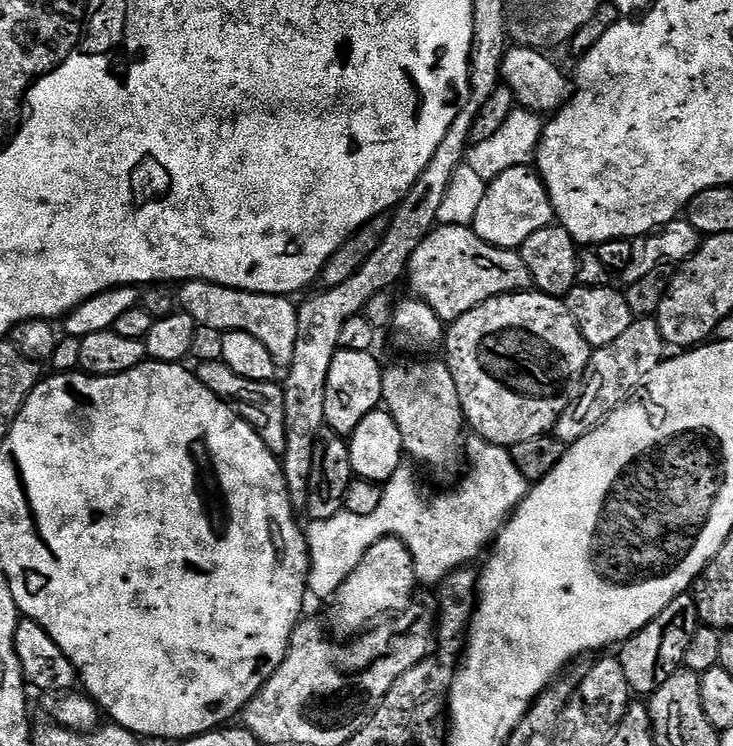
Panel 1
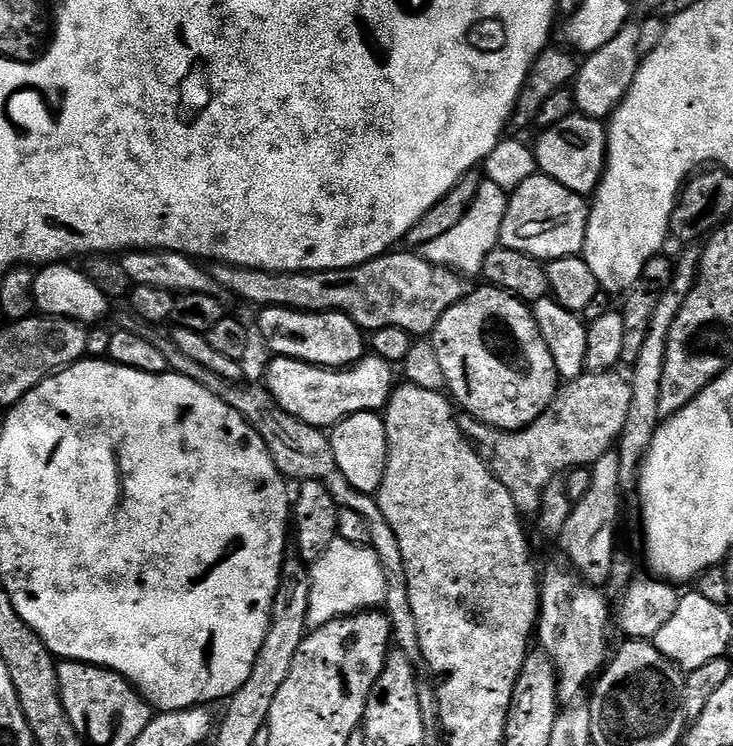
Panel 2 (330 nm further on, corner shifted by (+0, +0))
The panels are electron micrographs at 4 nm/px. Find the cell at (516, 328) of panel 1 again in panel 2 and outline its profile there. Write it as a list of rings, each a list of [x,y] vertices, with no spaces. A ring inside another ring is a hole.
[[[483,287],[450,306],[430,339],[445,370],[447,389],[461,409],[494,428],[525,428],[550,406],[562,377],[533,309],[502,288]]]

